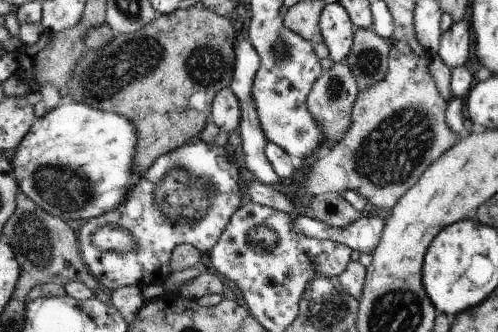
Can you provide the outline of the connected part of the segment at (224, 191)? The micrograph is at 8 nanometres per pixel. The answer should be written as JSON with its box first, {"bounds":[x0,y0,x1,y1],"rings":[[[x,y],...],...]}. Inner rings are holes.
{"bounds":[80,138,241,292],"rings":[[[200,138],[191,140],[183,147],[160,157],[142,176],[133,189],[130,190],[126,200],[115,210],[90,219],[81,229],[80,244],[83,244],[83,253],[88,268],[100,285],[108,292],[120,287],[138,284],[139,286],[163,285],[171,274],[170,262],[173,251],[182,243],[195,246],[206,258],[219,238],[230,224],[231,216],[239,208],[241,202],[241,180],[239,168],[235,164],[231,150],[228,147],[211,147],[202,142]],[[116,225],[126,231],[136,243],[136,250],[131,254],[113,250],[99,249],[93,242],[93,234],[103,226]]]}

